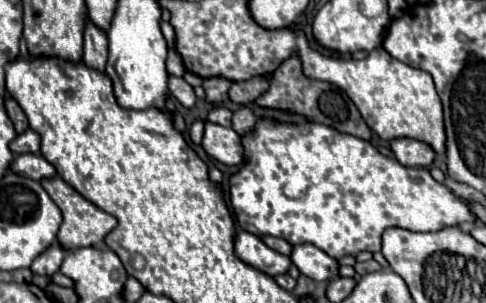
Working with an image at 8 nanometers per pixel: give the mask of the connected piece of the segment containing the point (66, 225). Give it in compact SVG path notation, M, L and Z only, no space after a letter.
M54 176L54 178L44 178L40 180L42 188L48 192L48 196L56 202L56 206L62 210L64 222L58 230L58 242L64 244L64 248L68 250L76 250L82 246L100 246L104 242L104 236L118 224L114 216L102 212L98 206L94 206L90 200L86 200L84 196L80 196L72 186L68 186L62 178Z

